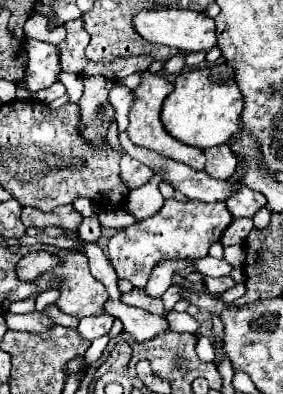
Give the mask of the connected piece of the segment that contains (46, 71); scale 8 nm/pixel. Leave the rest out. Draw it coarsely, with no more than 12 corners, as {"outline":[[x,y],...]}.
{"outline":[[25,40],[29,64],[25,84],[31,92],[59,80],[57,48]]}

